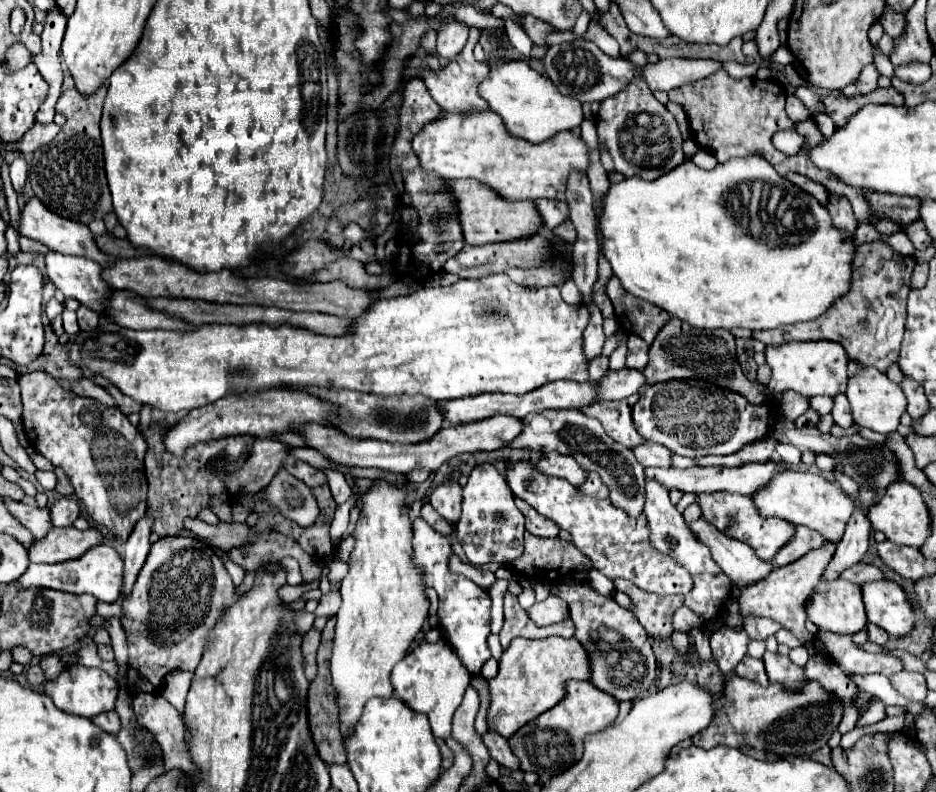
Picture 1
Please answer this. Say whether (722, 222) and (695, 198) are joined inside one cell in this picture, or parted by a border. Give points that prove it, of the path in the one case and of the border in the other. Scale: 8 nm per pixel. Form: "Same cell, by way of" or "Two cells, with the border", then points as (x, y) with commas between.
Same cell, by way of (706, 213)

